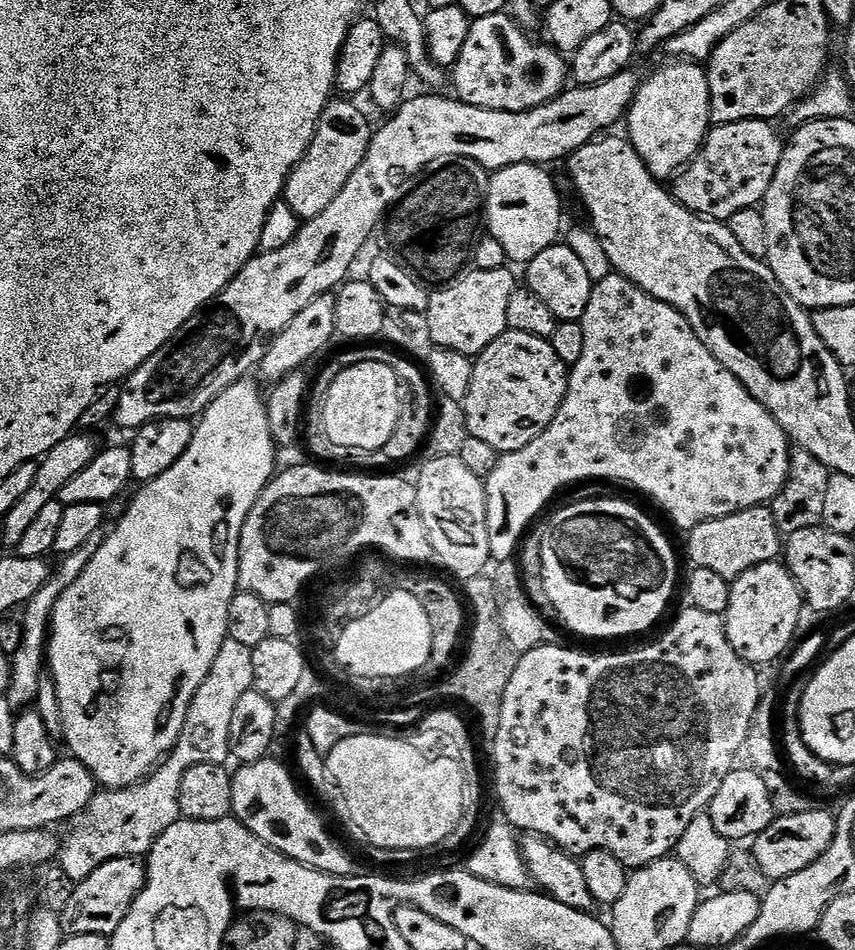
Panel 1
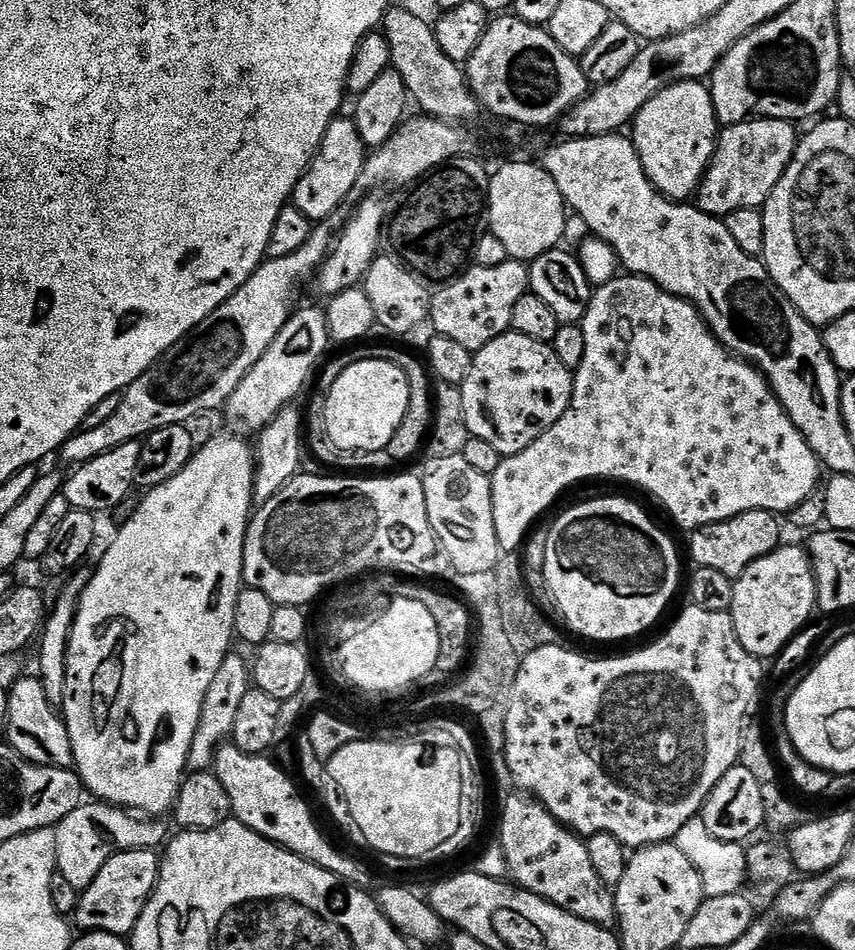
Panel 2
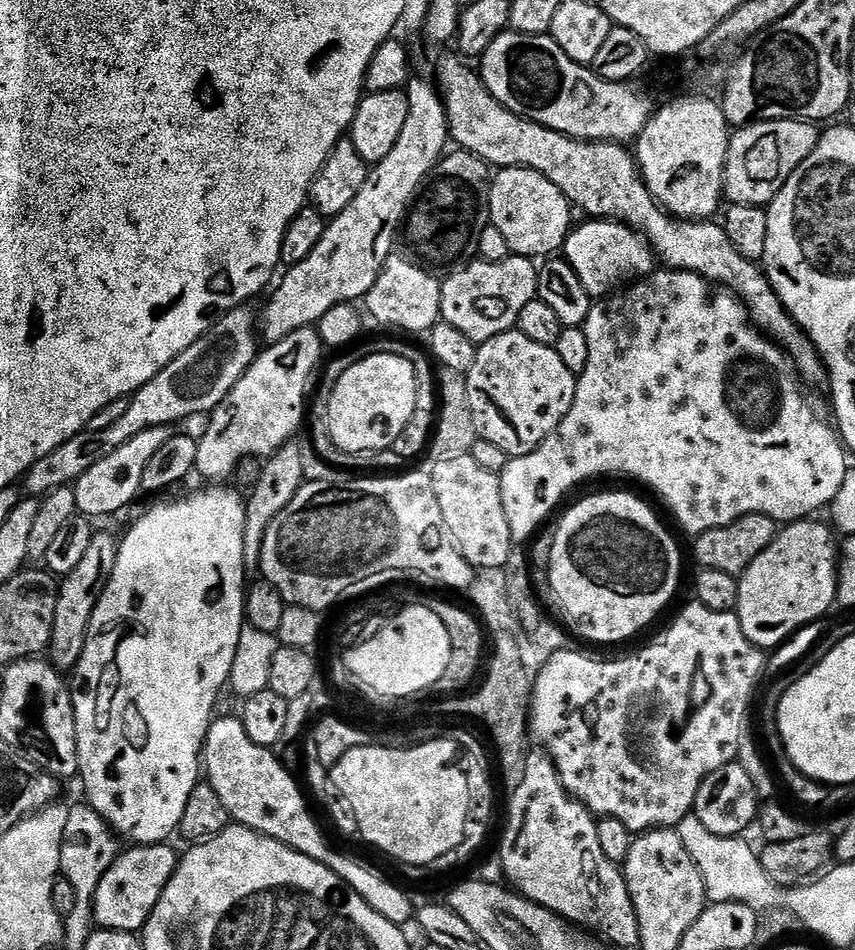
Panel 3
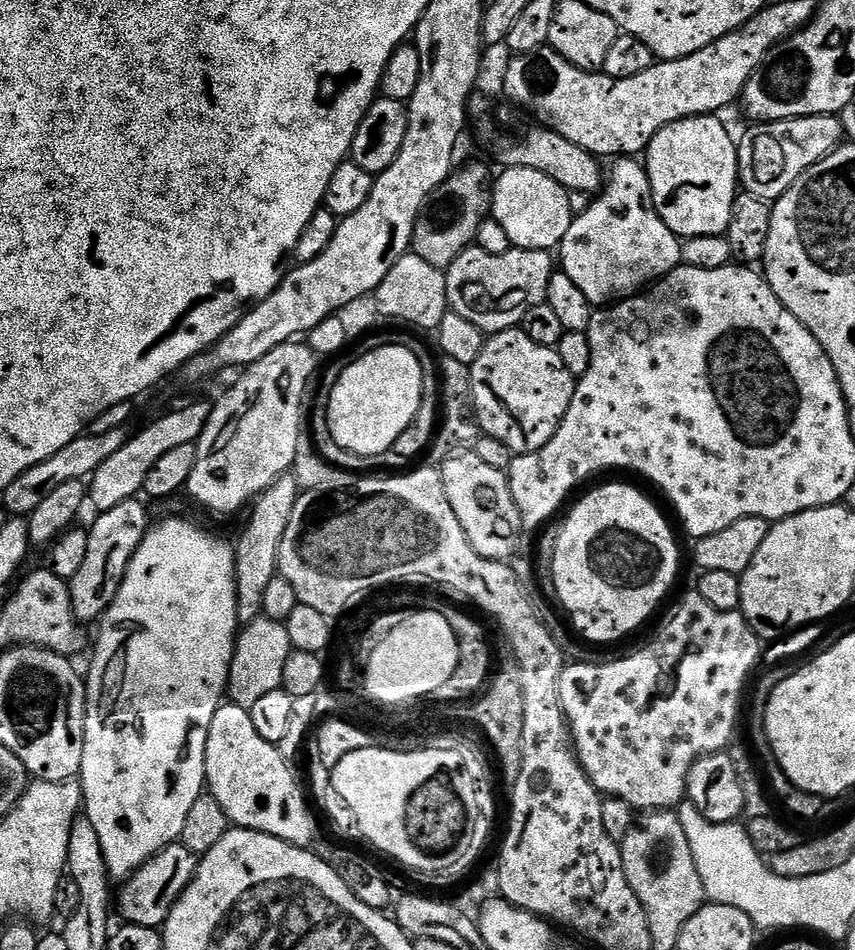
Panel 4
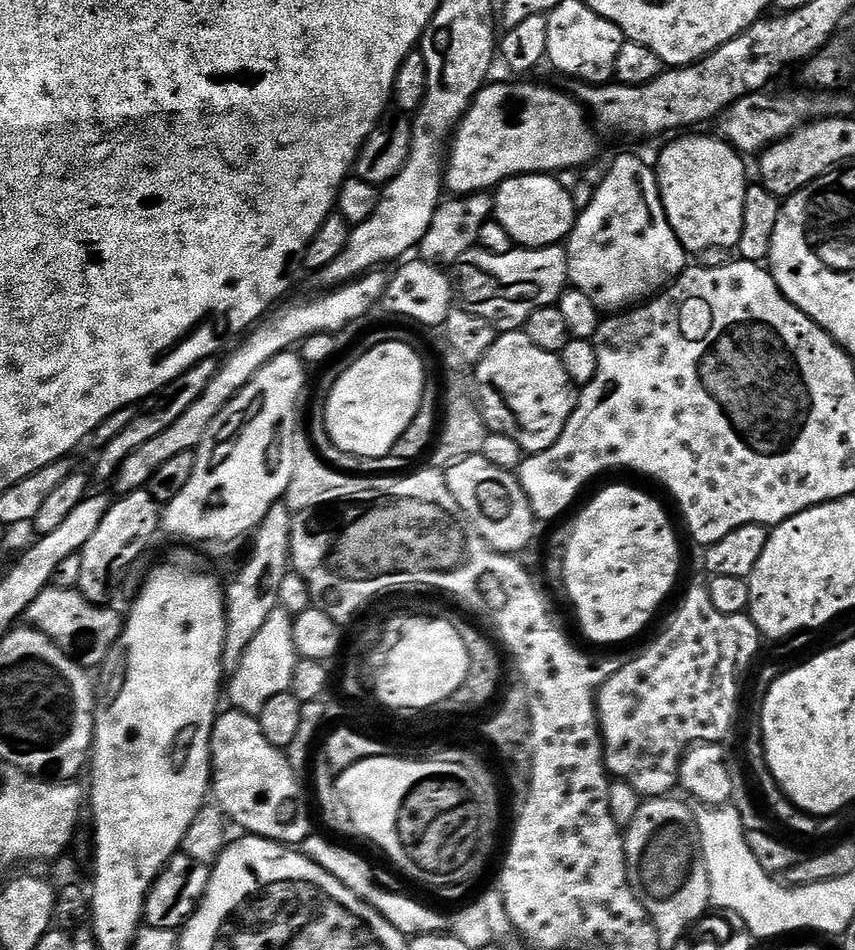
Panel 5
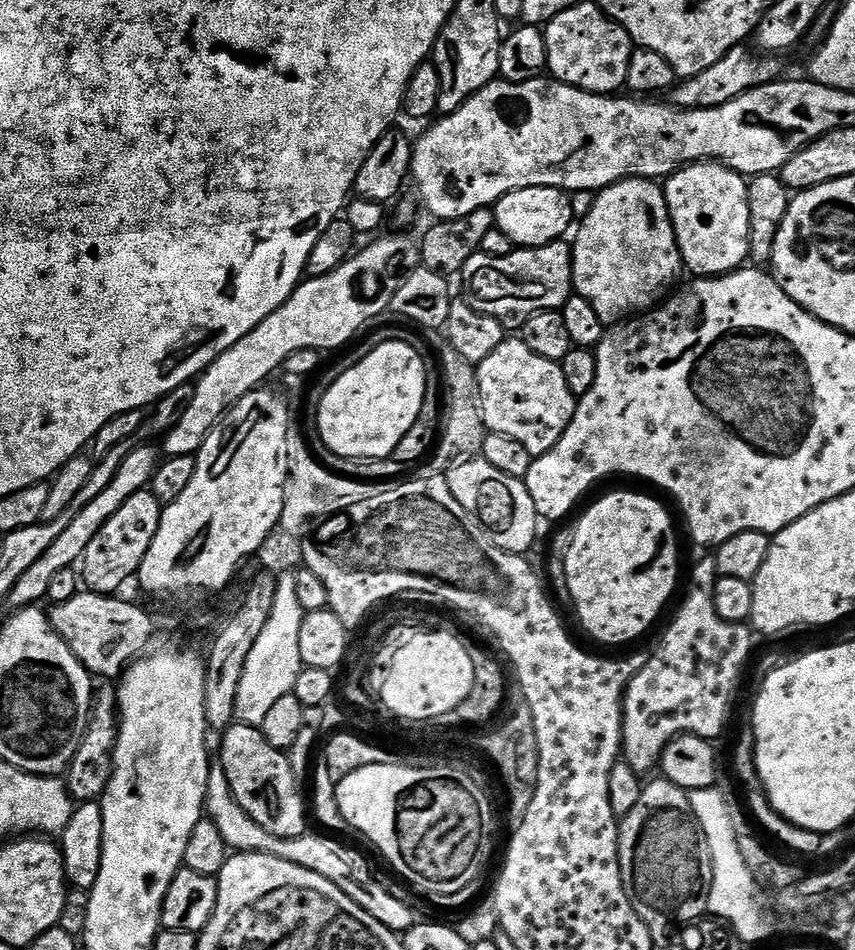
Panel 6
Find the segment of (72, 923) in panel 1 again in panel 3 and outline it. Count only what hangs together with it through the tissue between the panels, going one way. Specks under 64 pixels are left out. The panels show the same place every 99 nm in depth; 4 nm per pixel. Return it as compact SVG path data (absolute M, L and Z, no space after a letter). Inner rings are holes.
M165 842L147 846L132 846L127 849L129 852L121 851L117 855L115 862L110 866L110 870L106 870L106 874L102 874L102 882L98 882L98 890L94 894L92 919L96 928L126 930L135 933L139 933L143 929L154 910L154 906L158 906L166 886L176 872L178 852L175 852L170 845L171 843Z

